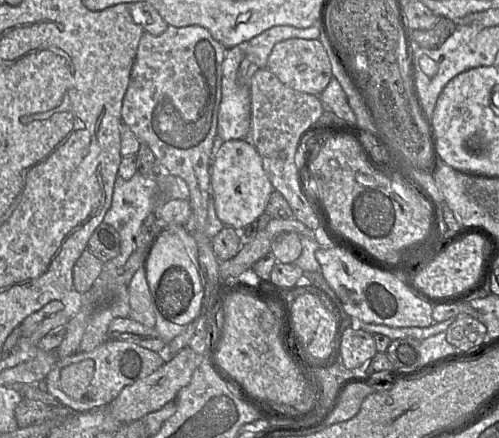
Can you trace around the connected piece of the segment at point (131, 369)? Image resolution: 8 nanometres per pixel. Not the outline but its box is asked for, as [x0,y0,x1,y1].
[45,340,164,413]

